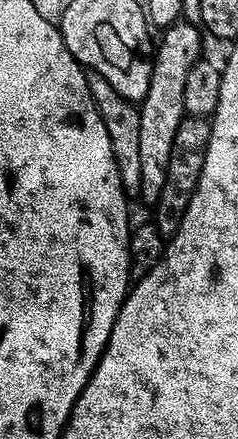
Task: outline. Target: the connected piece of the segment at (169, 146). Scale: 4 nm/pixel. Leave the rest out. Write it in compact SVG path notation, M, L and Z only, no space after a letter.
M177 21L161 35L164 36L158 39L152 56L150 89L146 89L146 97L138 104L138 158L142 160L142 181L138 195L149 205L159 203L161 193L169 186L168 166L170 153L174 149L174 133L178 133L178 125L182 125L186 117L182 101L182 92L186 90L186 76L193 65L202 58L202 31L197 24Z

